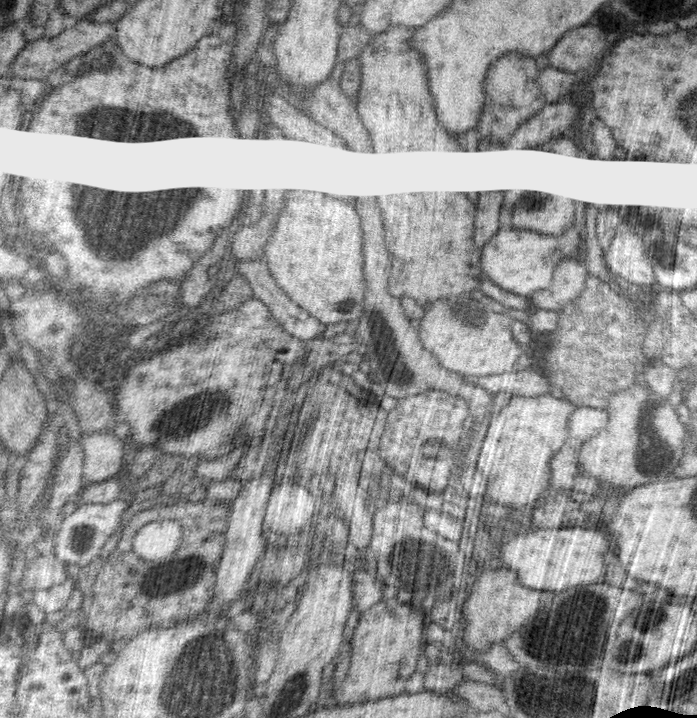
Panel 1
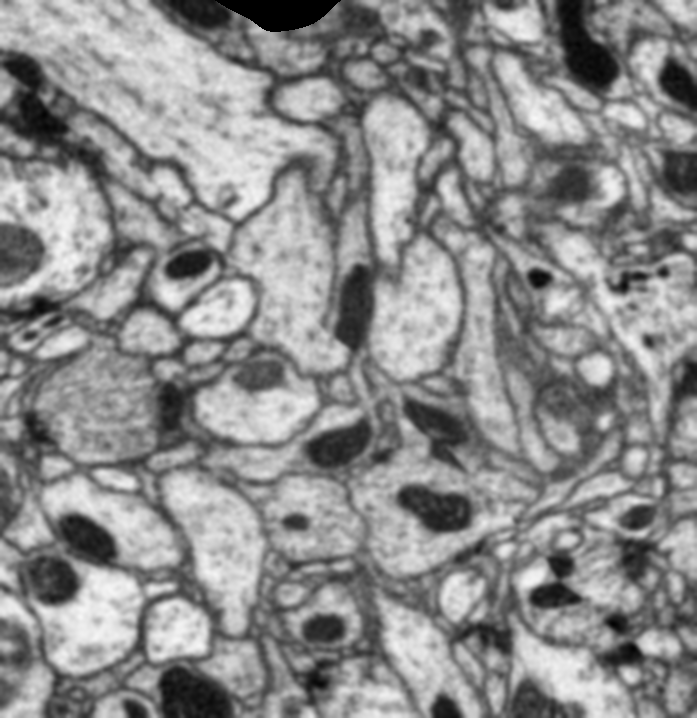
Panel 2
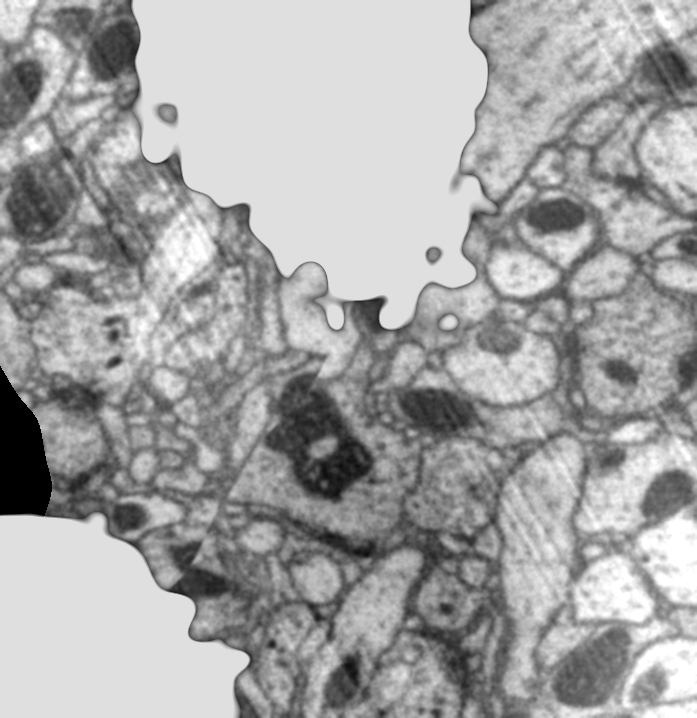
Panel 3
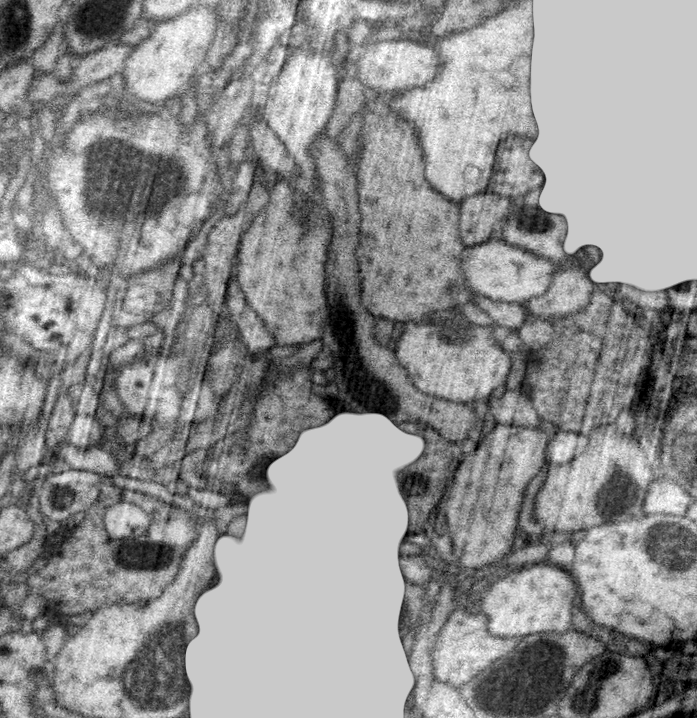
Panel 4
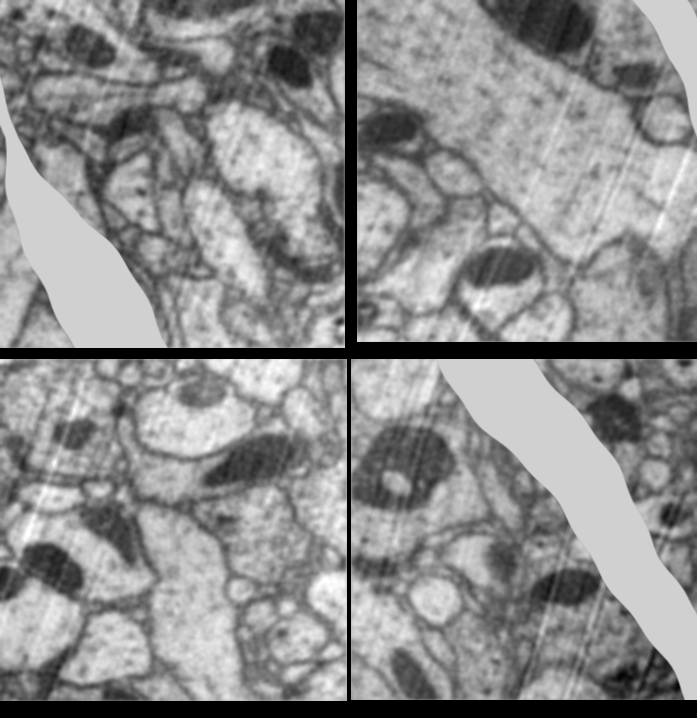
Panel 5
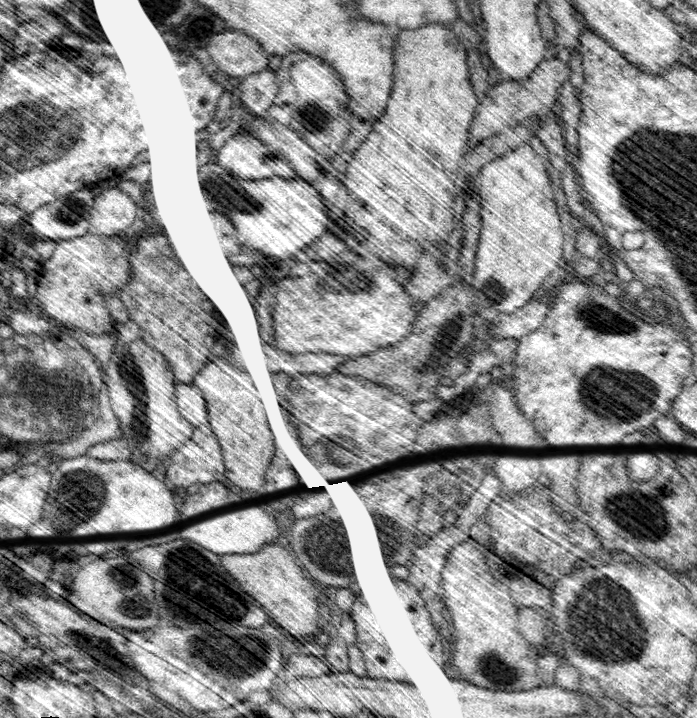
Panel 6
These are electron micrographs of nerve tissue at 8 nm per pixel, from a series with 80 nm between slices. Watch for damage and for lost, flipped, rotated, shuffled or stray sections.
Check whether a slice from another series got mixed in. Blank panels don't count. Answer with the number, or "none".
none

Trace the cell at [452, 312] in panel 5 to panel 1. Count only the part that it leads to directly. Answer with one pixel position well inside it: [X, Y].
[567, 280]

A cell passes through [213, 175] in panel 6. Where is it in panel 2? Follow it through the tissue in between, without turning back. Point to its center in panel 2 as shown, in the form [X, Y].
[226, 309]

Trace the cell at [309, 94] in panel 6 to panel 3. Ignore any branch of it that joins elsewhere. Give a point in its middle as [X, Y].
[548, 171]

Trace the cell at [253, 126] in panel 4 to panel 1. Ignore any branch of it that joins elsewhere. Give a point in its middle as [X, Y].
[297, 127]

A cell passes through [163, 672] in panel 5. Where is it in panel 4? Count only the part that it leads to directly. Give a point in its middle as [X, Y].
[463, 647]

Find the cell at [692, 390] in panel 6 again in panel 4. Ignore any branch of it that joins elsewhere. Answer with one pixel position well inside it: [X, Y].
[84, 431]

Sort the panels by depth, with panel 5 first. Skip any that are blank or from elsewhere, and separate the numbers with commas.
5, 3, 2, 4, 1, 6

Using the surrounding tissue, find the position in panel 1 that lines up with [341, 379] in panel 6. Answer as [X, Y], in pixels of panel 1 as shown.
[443, 388]

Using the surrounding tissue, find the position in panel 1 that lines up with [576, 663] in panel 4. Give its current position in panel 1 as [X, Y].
[616, 615]

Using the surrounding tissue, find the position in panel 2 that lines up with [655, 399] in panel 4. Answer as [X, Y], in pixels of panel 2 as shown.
[25, 433]

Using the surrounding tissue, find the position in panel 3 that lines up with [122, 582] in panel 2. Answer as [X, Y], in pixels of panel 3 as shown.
[652, 532]

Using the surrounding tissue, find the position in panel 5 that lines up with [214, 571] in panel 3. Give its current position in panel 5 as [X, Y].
[529, 582]

